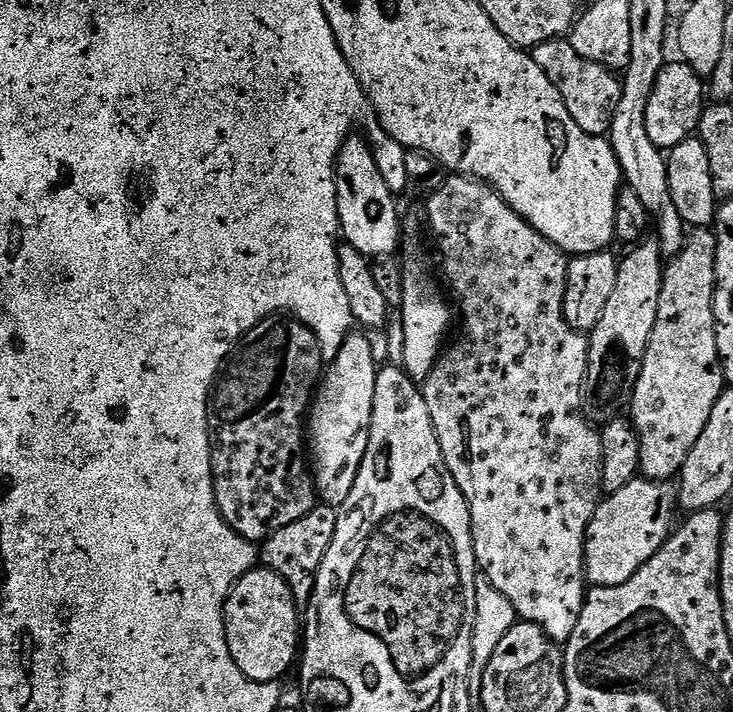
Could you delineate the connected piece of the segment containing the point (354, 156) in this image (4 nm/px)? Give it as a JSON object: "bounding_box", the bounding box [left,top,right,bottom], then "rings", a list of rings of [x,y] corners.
{"bounding_box":[336,134,402,258],"rings":[[[353,134],[344,141],[336,159],[336,189],[338,190],[338,218],[343,239],[355,250],[369,258],[391,257],[400,244],[402,224],[400,228],[400,212],[396,209],[397,197],[392,187],[382,178],[382,170],[378,170],[378,162],[372,153],[372,146],[363,135]]]}

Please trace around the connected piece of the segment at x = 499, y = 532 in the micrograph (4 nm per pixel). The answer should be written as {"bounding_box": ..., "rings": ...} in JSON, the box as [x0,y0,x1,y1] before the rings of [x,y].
{"bounding_box":[422,174,604,645],"rings":[[[455,174],[449,175],[448,179],[444,181],[444,185],[438,191],[431,193],[427,197],[428,200],[428,224],[432,227],[432,236],[436,239],[436,248],[440,251],[440,260],[444,263],[444,276],[448,279],[450,287],[456,291],[456,296],[460,299],[460,308],[458,304],[458,316],[464,319],[464,337],[457,342],[456,345],[445,347],[441,351],[439,360],[436,365],[430,370],[430,374],[422,381],[422,391],[424,394],[424,401],[426,402],[426,410],[430,410],[430,422],[436,431],[438,438],[438,446],[442,450],[442,458],[446,462],[446,466],[450,470],[450,474],[454,478],[454,482],[458,486],[458,490],[462,490],[462,494],[468,503],[470,510],[470,522],[472,523],[472,545],[474,546],[474,554],[476,555],[477,569],[482,573],[488,581],[494,586],[494,590],[500,591],[506,598],[506,602],[510,602],[510,606],[514,606],[517,617],[521,621],[537,624],[550,639],[558,645],[567,644],[568,640],[574,634],[574,626],[578,626],[578,618],[582,618],[582,610],[584,609],[584,602],[586,599],[586,577],[584,575],[584,539],[586,538],[586,530],[590,518],[594,518],[594,510],[600,504],[602,499],[602,489],[604,483],[602,482],[602,442],[600,441],[600,433],[597,425],[593,423],[587,415],[582,414],[582,409],[586,404],[586,397],[584,395],[584,379],[588,373],[588,336],[583,332],[575,332],[571,326],[566,322],[564,317],[564,295],[566,294],[566,278],[568,277],[568,261],[569,257],[560,249],[554,247],[552,243],[546,238],[542,238],[542,234],[538,234],[538,230],[534,230],[534,226],[530,226],[526,221],[520,217],[511,206],[508,205],[504,199],[501,198],[494,188],[488,185],[485,180],[478,180],[475,176],[457,176]]]}

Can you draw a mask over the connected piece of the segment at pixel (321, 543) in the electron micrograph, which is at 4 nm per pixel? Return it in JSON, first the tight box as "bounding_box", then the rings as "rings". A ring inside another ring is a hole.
{"bounding_box":[263,502,337,606],"rings":[[[320,502],[310,510],[310,514],[306,514],[306,518],[298,518],[298,522],[282,526],[282,530],[271,532],[267,540],[263,541],[263,567],[277,572],[285,579],[297,605],[307,606],[312,600],[318,570],[322,570],[322,558],[326,558],[326,550],[330,550],[330,542],[334,542],[334,530],[337,526],[337,509],[333,505]]]}

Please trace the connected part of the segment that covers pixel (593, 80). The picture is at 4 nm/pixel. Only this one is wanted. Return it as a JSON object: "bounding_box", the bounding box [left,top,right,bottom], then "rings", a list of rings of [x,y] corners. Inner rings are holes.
{"bounding_box":[530,38,621,137],"rings":[[[568,38],[542,42],[531,49],[530,55],[538,66],[542,66],[542,74],[554,82],[554,90],[558,90],[566,110],[570,110],[570,118],[574,118],[586,134],[607,137],[614,122],[614,110],[618,110],[621,77],[610,68],[598,66],[598,62],[590,62],[590,58],[582,58]]]}

